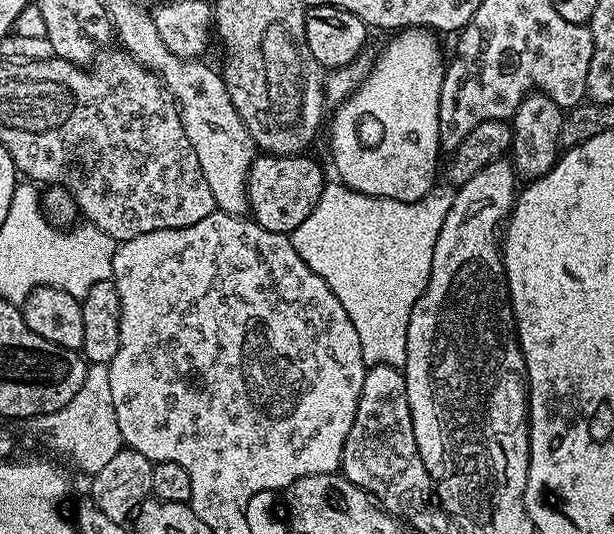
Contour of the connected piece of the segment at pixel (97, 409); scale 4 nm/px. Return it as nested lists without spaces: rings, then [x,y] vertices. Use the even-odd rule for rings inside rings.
[[[91,364],[87,368],[87,379],[65,408],[53,412],[52,414],[40,414],[37,418],[28,418],[22,423],[23,430],[27,434],[32,434],[43,446],[48,446],[51,450],[56,450],[59,454],[64,454],[67,458],[72,458],[87,476],[93,476],[117,456],[117,452],[124,449],[125,443],[121,436],[121,428],[117,428],[117,416],[113,408],[113,392],[109,392],[109,372],[107,366],[103,364]]]

